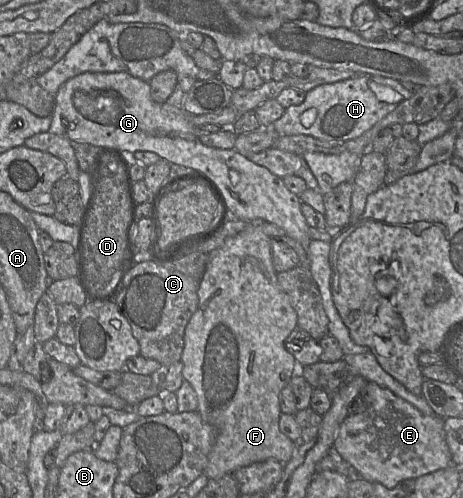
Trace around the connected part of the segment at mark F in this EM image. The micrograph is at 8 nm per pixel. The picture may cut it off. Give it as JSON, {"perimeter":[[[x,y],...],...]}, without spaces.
{"perimeter":[[[249,223],[243,231],[226,238],[221,247],[208,254],[198,298],[198,308],[185,329],[181,362],[183,378],[197,394],[199,413],[217,430],[204,473],[209,479],[219,479],[236,469],[270,458],[286,464],[293,457],[297,443],[279,428],[282,414],[279,396],[302,366],[285,346],[290,333],[298,327],[298,317],[290,297],[278,283],[271,256],[271,238],[262,232],[258,223]]]}

